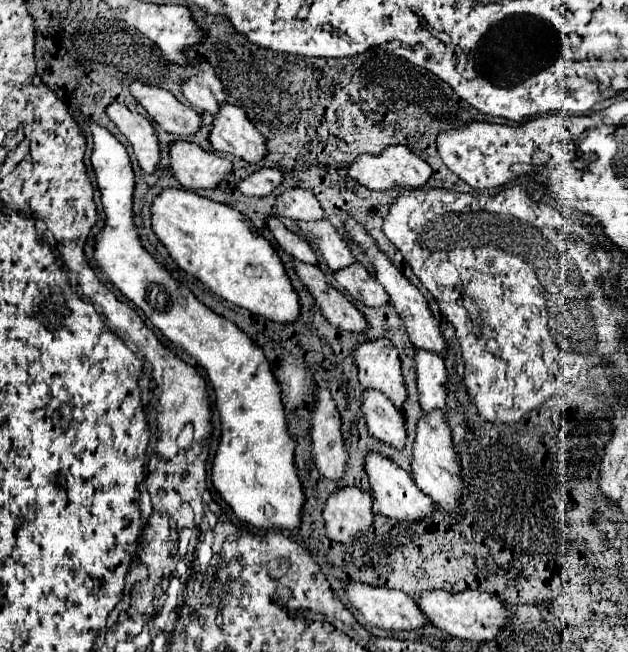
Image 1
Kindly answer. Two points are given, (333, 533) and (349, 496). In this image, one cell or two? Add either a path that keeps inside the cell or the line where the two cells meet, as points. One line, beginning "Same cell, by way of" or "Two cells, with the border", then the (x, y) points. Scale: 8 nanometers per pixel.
Same cell, by way of (338, 515)

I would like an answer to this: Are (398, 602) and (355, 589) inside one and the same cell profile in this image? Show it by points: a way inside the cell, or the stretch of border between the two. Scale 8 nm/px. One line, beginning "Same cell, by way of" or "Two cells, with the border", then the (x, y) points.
Same cell, by way of (377, 594)

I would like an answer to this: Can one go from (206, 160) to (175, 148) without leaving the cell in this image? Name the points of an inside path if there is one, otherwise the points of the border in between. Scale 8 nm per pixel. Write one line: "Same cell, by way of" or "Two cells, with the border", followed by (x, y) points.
Same cell, by way of (191, 156)

